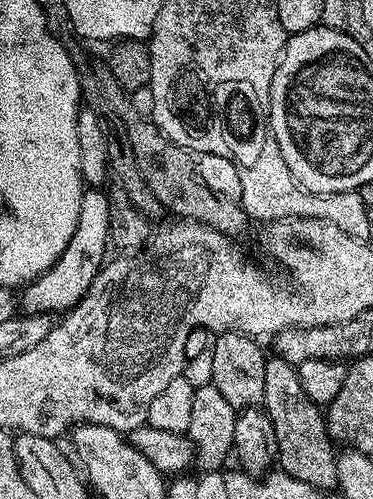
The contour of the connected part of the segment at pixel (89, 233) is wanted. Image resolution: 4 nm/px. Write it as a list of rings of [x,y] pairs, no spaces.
[[[89,186],[82,191],[79,202],[79,222],[75,225],[75,234],[71,234],[71,242],[67,242],[67,250],[59,254],[59,258],[38,280],[24,285],[19,296],[19,308],[22,313],[47,312],[64,314],[74,308],[91,286],[91,282],[101,273],[106,263],[105,247],[110,247],[108,195],[97,186]]]

